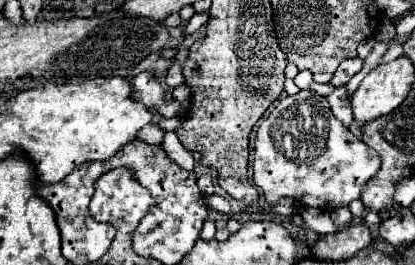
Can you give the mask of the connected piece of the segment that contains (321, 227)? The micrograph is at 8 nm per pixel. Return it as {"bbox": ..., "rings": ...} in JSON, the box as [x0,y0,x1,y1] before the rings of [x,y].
{"bbox":[301,208,337,234],"rings":[[[305,208],[301,212],[303,216],[303,222],[307,228],[319,232],[319,234],[329,234],[329,232],[335,232],[337,228],[333,226],[331,218],[329,218],[329,212],[323,212],[323,210],[317,210],[317,208]]]}

